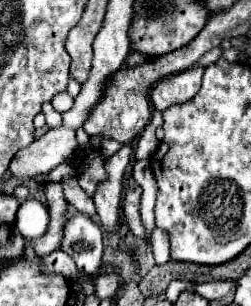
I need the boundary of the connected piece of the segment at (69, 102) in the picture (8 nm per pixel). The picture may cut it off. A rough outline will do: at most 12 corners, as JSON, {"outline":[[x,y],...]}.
{"outline":[[67,92],[53,96],[51,104],[57,112],[69,110],[73,98]]}

